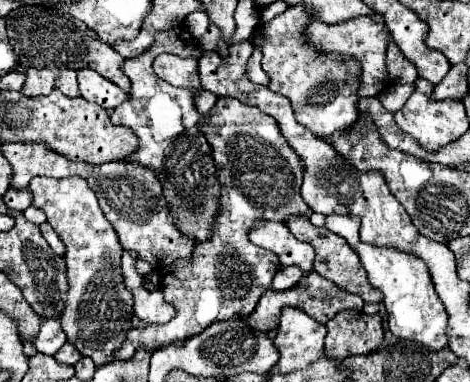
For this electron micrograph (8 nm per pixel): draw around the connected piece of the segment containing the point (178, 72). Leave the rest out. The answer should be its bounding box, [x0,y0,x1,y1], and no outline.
[153,55,199,89]

